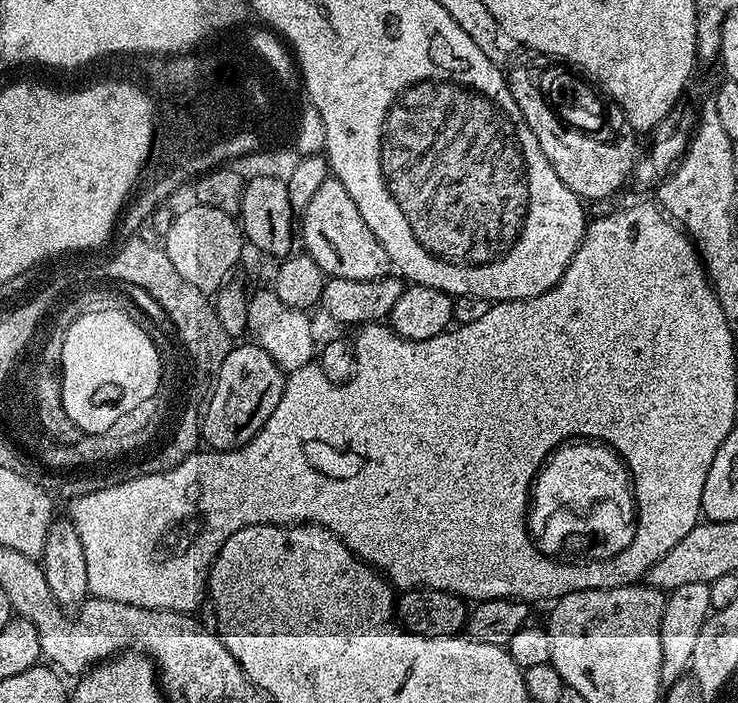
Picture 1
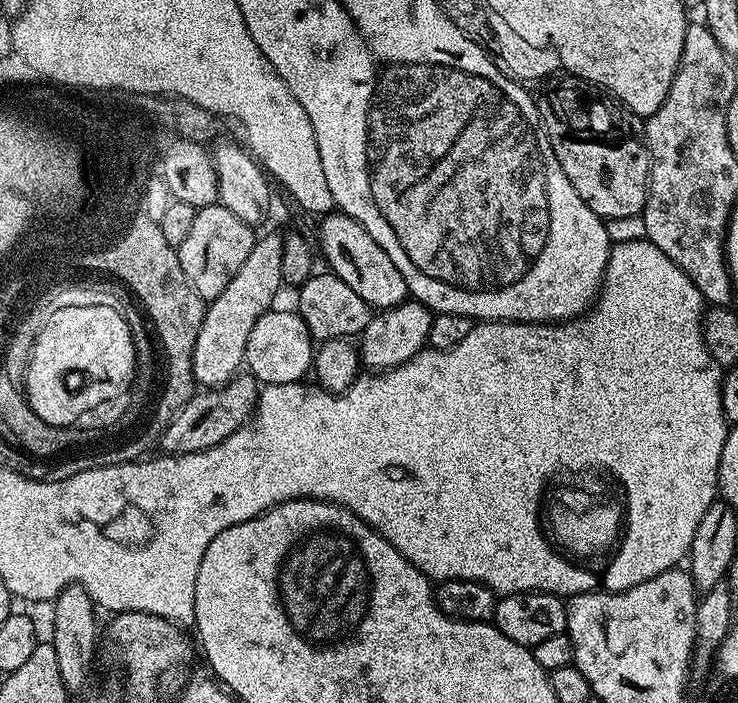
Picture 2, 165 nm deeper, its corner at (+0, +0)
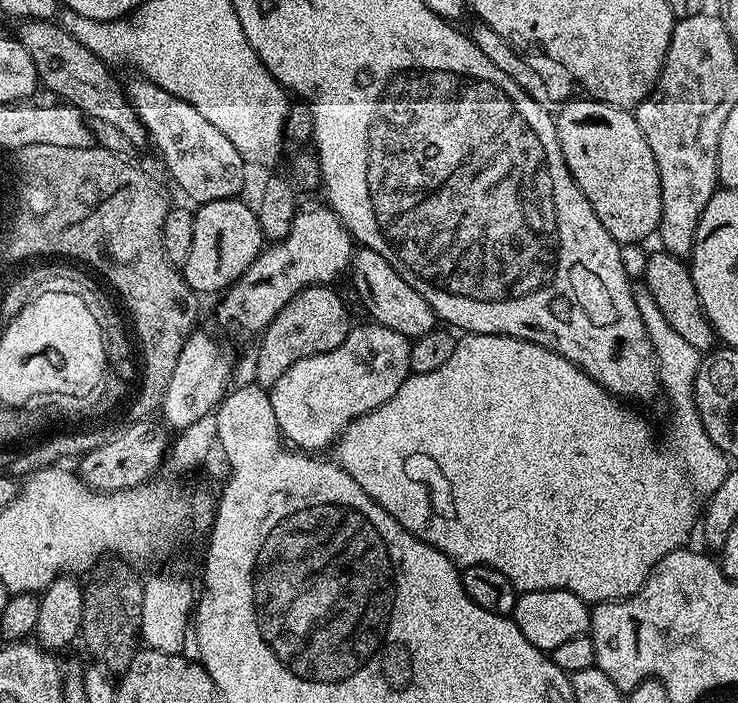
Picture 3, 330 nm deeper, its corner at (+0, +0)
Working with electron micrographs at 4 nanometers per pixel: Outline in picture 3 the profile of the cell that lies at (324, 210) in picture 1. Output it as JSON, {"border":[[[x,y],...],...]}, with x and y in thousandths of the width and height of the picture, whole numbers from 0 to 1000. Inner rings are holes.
{"border":[[[492,350],[484,351],[477,360],[476,393],[484,424],[493,431],[508,459],[539,469],[539,475],[554,481],[576,478],[592,465],[593,451],[583,430],[577,430],[577,424],[572,424],[572,418],[566,418],[566,413],[561,413],[561,407],[556,407],[556,401],[550,401],[550,395],[545,395],[523,367],[518,367],[518,361]]]}

